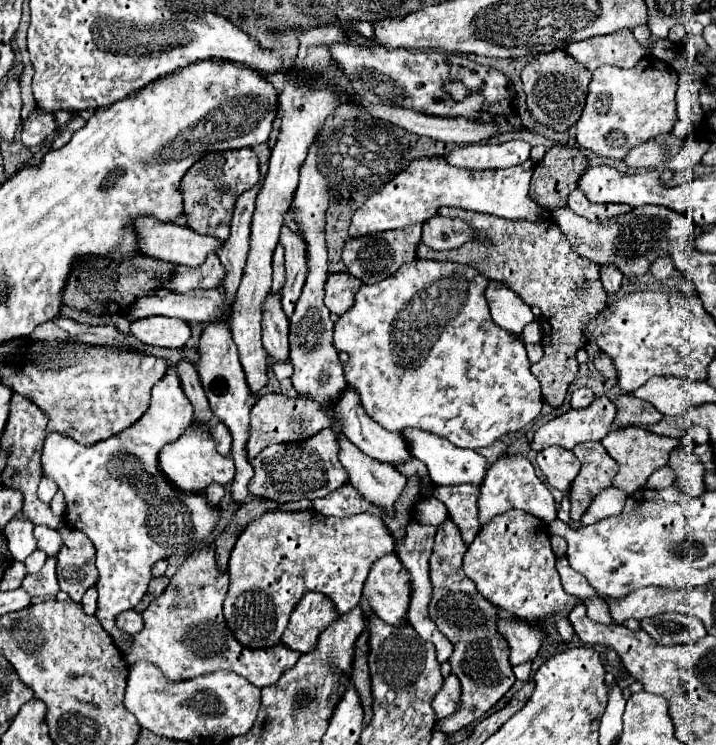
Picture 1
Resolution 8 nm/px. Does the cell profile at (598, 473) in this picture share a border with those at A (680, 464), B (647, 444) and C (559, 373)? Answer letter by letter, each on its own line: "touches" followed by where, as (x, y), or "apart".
A: apart
B: touches (613, 460)
C: apart

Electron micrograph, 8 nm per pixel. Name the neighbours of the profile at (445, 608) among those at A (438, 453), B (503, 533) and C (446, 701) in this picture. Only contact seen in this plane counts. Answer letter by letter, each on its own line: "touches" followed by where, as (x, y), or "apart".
A: apart
B: touches (474, 582)
C: touches (458, 698)

